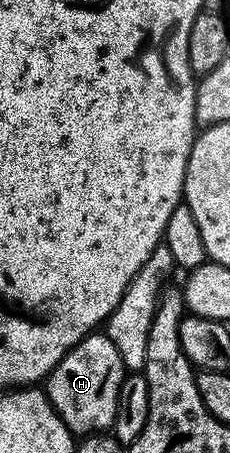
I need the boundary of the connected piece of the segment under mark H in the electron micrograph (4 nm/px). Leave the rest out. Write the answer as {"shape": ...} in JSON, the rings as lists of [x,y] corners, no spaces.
{"shape":[[[93,331],[68,350],[46,378],[48,402],[74,435],[100,435],[111,430],[118,407],[118,391],[126,376],[118,347],[107,332]]]}

